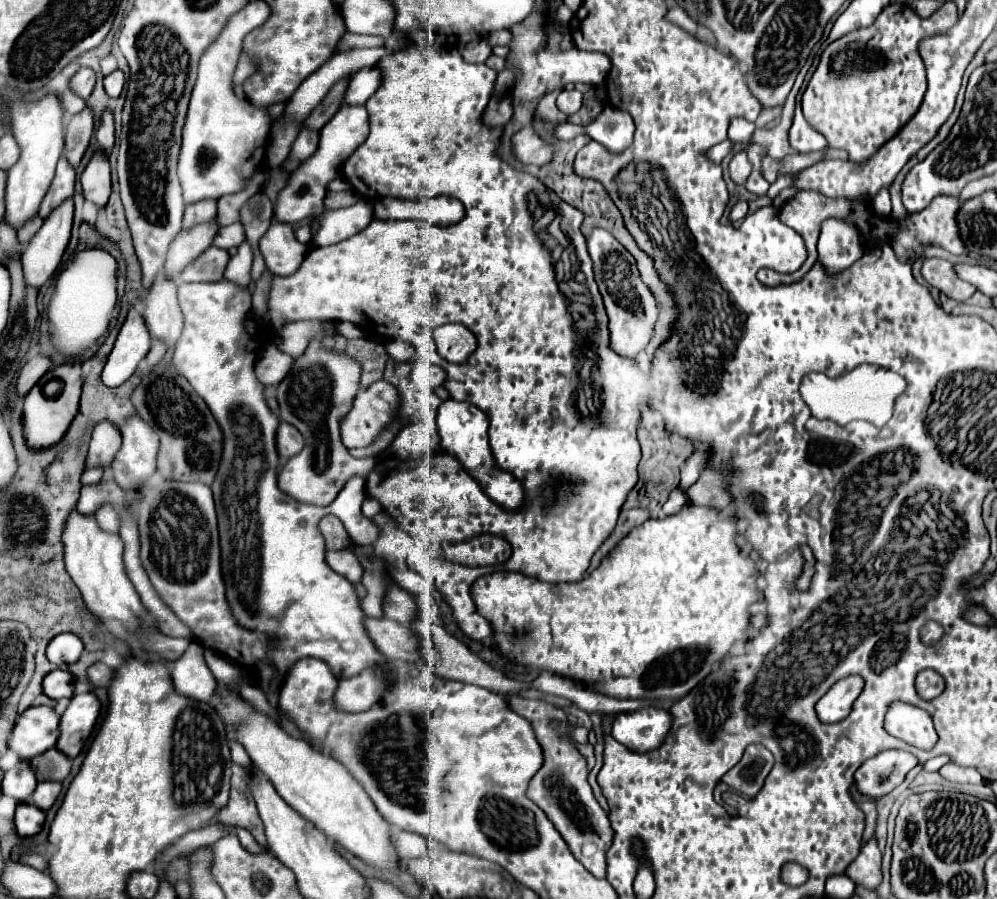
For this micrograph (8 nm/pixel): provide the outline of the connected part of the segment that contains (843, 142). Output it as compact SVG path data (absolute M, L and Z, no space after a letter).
M945 2L931 18L919 18L905 4L889 4L871 26L849 32L823 50L819 66L801 96L803 116L815 130L819 130L827 138L827 144L831 148L845 148L853 162L865 162L887 140L891 140L921 106L927 90L927 78L925 64L917 52L919 40L937 34L939 30L949 30L957 22L957 18L959 12L953 2Z

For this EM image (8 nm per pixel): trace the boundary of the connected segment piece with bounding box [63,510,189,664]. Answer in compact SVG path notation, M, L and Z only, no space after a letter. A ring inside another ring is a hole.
M71 512L69 520L67 520L67 526L65 526L65 532L63 532L63 546L65 546L65 568L69 572L69 576L73 578L73 582L77 584L77 588L81 590L81 596L85 600L85 606L87 610L97 616L101 622L107 622L107 620L119 620L125 628L125 632L129 634L129 648L131 650L143 650L143 652L149 652L149 654L155 654L159 656L161 660L173 664L177 662L183 652L187 650L189 646L189 640L183 640L183 638L169 638L169 636L163 636L157 626L155 626L155 620L151 618L151 614L147 612L147 608L141 604L141 598L139 594L135 592L127 572L125 572L125 566L123 566L123 540L117 536L117 534L107 534L103 532L99 526L97 526L97 520L95 516L81 516L79 512Z

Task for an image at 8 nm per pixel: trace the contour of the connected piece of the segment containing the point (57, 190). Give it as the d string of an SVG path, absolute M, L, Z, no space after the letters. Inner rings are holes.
M61 156L59 164L57 164L57 174L53 178L53 184L47 192L47 196L43 198L39 216L45 220L61 202L65 202L67 198L73 196L73 184L75 184L75 170L67 164L67 160Z

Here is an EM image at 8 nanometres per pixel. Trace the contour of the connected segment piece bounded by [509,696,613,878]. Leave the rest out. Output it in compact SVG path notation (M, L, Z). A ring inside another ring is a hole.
M511 696L509 704L517 714L523 714L523 718L527 718L531 722L537 742L543 750L543 766L531 778L527 796L547 814L547 818L563 834L573 856L595 878L605 878L605 866L607 866L605 854L613 842L613 828L611 828L611 822L609 822L605 810L595 800L591 786L587 782L587 776L589 776L587 760L579 754L579 750L573 746L573 742L567 740L567 736L561 732L561 728L555 726L555 722L561 722L561 724L567 722L565 712L561 708L547 704L545 700L529 700L523 696Z

